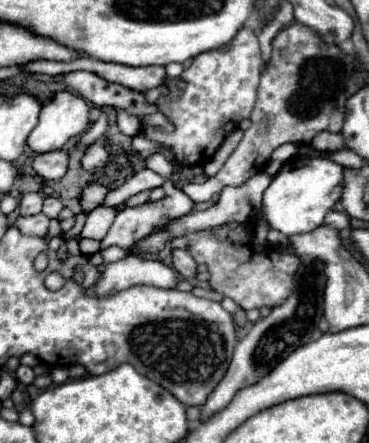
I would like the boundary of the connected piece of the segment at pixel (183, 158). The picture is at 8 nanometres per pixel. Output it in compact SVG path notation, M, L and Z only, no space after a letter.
M247 27L237 33L231 45L197 55L189 69L185 69L181 75L189 83L187 89L179 91L175 79L167 79L171 95L157 101L159 109L173 121L175 131L163 133L145 125L143 133L153 141L171 147L179 165L205 165L223 143L223 139L239 125L239 121L249 119L257 97L255 91L259 85L261 63L263 59L259 41Z

